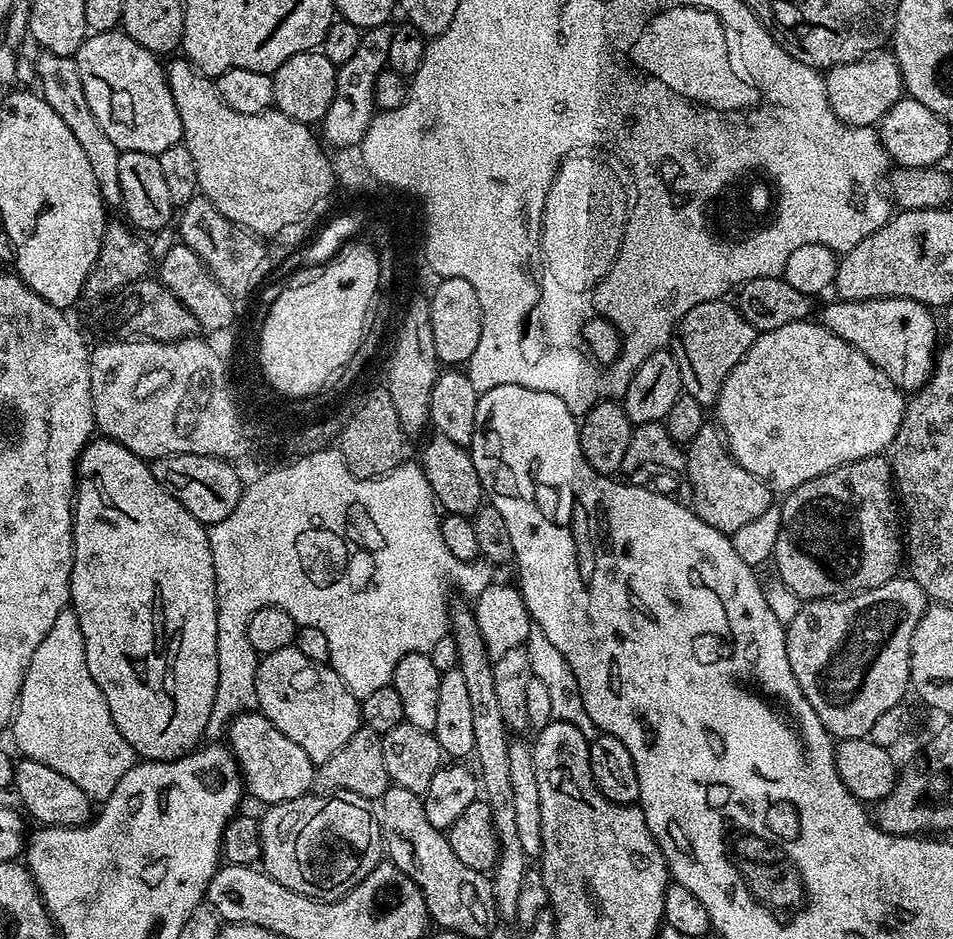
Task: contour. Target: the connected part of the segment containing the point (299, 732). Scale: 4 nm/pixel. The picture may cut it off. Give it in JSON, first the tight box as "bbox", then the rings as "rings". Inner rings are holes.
{"bbox":[254,646,362,766],"rings":[[[295,646],[274,650],[274,654],[259,662],[261,664],[254,668],[258,711],[274,722],[290,742],[302,746],[313,764],[319,766],[326,758],[338,754],[362,727],[360,701],[328,664],[306,658]]]}

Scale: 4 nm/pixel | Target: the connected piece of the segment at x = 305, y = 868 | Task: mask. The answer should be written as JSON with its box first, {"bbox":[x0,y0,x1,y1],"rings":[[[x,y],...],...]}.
{"bbox":[260,794,382,900],"rings":[[[309,794],[271,805],[260,820],[263,871],[313,900],[339,900],[382,860],[379,819],[363,806],[368,807],[340,794]]]}

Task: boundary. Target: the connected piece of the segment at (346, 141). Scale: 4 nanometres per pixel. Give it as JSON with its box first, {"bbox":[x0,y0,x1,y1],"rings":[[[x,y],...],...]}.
{"bbox":[322,23,393,149],"rings":[[[386,23],[378,28],[365,28],[361,31],[358,51],[350,58],[350,62],[339,65],[336,69],[336,97],[330,102],[330,110],[326,110],[322,121],[323,139],[336,148],[355,149],[364,140],[366,130],[374,122],[377,111],[374,102],[374,78],[388,67],[390,54],[390,38],[393,25]]]}

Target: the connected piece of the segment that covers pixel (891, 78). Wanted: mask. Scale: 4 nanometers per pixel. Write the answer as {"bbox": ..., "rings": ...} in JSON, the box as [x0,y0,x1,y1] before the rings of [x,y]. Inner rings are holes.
{"bbox":[824,50,904,128],"rings":[[[881,50],[865,59],[827,69],[824,86],[830,106],[842,122],[859,128],[870,128],[879,125],[886,110],[901,100],[904,79],[896,57],[891,51]]]}

